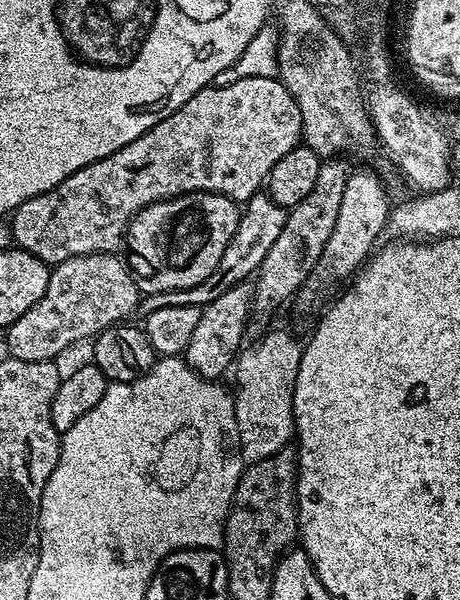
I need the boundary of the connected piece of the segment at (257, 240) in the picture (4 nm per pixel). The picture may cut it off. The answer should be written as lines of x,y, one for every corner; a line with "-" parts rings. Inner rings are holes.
259,194
250,197
242,208
242,217
236,226
236,234
232,242
228,242
228,250
224,250
224,258
220,258
216,270
212,270
212,274
208,274
208,278
204,278
202,284
191,288
179,292
152,292
143,295
140,300
141,311
147,313
160,310
160,306
192,306
193,304
201,306
208,302
216,302
216,298
220,298
220,294
226,293
227,290
232,290
232,286
249,281
264,262
264,257
276,242
280,230
284,230
286,214
287,209
278,205
270,195

